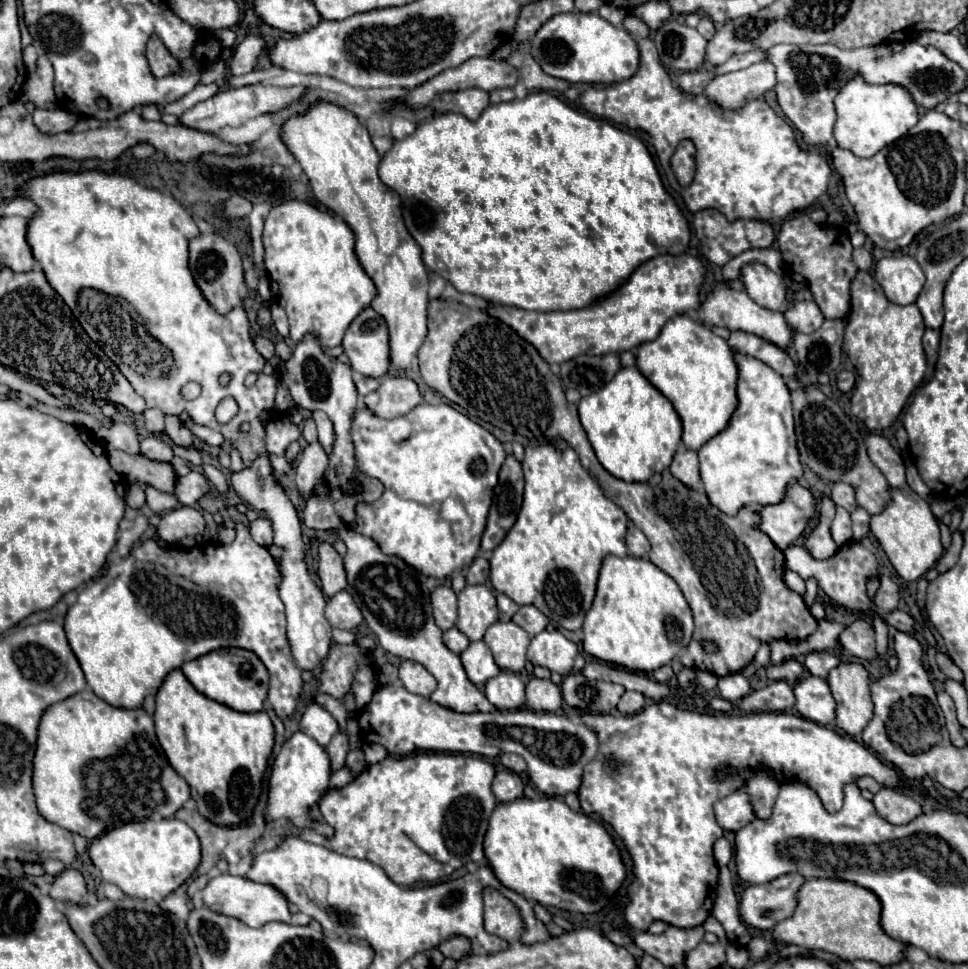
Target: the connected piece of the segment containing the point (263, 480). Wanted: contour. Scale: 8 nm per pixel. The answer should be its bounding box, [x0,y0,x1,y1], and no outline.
[230,454,332,670]

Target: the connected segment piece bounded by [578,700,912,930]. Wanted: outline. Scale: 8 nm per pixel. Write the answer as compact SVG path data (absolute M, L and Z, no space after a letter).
M662 700L632 716L622 715L616 709L610 714L582 712L580 722L592 728L600 742L598 756L584 766L582 786L578 790L582 812L596 812L606 824L610 824L632 856L632 872L636 880L626 888L630 902L624 908L624 918L634 930L648 930L654 920L662 920L678 928L694 928L710 916L718 880L718 866L712 854L712 846L724 834L720 824L716 824L714 804L716 800L736 792L742 782L756 770L770 770L778 782L798 780L806 784L820 796L828 812L838 812L842 808L844 786L856 782L862 776L872 776L888 788L912 790L912 786L892 766L880 762L864 744L828 726L788 712L714 716L680 710L674 704Z

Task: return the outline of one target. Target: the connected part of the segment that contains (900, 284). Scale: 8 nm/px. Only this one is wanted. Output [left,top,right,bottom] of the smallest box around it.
[874,252,924,304]

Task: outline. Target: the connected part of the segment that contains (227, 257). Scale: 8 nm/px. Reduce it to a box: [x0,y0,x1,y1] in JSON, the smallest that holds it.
[190,234,244,314]

